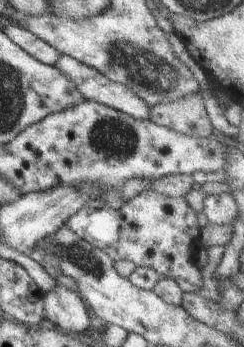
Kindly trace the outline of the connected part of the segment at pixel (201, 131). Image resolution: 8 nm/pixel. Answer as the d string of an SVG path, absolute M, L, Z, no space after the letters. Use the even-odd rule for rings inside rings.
M201 95L149 107L149 119L181 135L207 139L215 130L207 116Z

